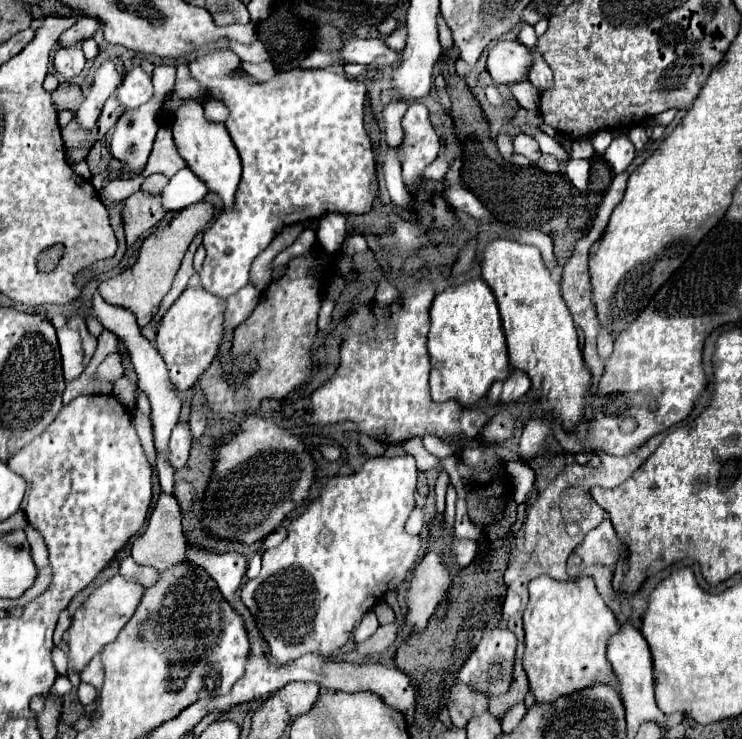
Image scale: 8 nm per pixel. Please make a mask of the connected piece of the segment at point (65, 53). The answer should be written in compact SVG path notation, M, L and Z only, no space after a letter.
M79 46L59 48L53 58L53 64L61 76L65 76L65 78L77 76L83 70L83 52Z

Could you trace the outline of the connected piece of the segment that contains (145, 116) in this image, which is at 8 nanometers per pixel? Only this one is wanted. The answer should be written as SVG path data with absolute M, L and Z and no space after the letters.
M157 100L141 106L133 116L129 116L129 120L123 116L119 118L111 134L111 154L123 164L127 174L135 176L143 172L159 126Z

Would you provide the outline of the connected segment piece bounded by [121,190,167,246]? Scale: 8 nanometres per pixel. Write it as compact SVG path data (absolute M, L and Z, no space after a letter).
M135 192L127 200L123 200L121 218L125 226L127 246L131 246L145 230L153 228L167 212L161 208L159 196L151 196L145 192Z

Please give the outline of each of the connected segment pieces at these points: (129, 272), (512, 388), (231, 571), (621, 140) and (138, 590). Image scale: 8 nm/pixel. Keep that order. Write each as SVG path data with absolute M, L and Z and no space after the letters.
M199 202L199 204L193 204L177 212L169 226L157 228L155 234L145 238L145 242L139 250L139 256L131 268L119 272L117 276L113 276L109 280L99 282L101 298L113 306L121 306L121 308L131 310L137 316L139 328L147 326L151 322L151 318L155 316L155 312L161 304L161 298L171 290L173 278L181 266L181 260L183 260L191 240L199 232L205 230L211 216L213 216L213 206L207 202Z
M511 370L511 374L501 380L495 382L489 390L489 398L493 402L515 402L519 400L523 394L527 394L527 390L531 388L531 380L523 370Z
M187 542L187 558L205 568L209 576L217 582L225 600L233 606L235 592L241 586L241 580L247 572L247 558L241 552L211 552L203 546Z
M617 136L617 138L613 138L613 142L607 148L607 152L603 154L603 158L615 170L615 174L621 174L633 162L635 148L627 136Z
M115 574L111 580L107 580L105 584L101 584L75 612L73 616L73 624L69 628L69 650L67 650L67 666L75 672L81 672L81 668L85 668L91 658L103 650L103 646L111 644L117 634L121 632L121 628L131 620L141 596L145 592L145 586L137 584L137 582L129 582L125 580L121 574Z

